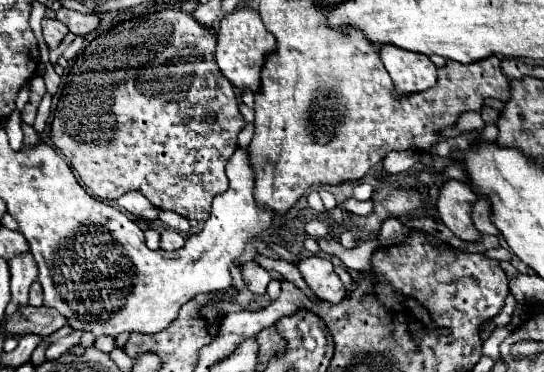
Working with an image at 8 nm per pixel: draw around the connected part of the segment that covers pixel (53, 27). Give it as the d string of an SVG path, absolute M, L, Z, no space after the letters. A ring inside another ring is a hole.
M50 18L42 20L42 36L44 36L44 42L48 48L58 48L58 44L64 40L66 34L68 34L68 30L66 30L66 26L62 26L62 22L50 20Z

